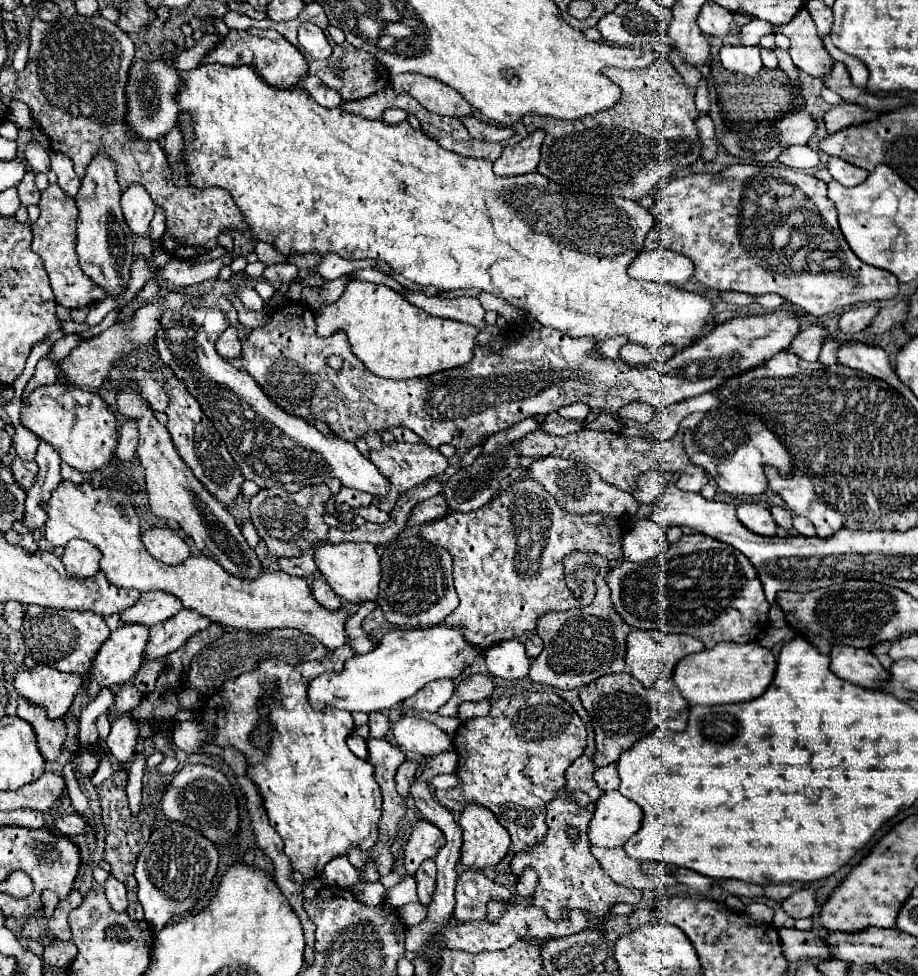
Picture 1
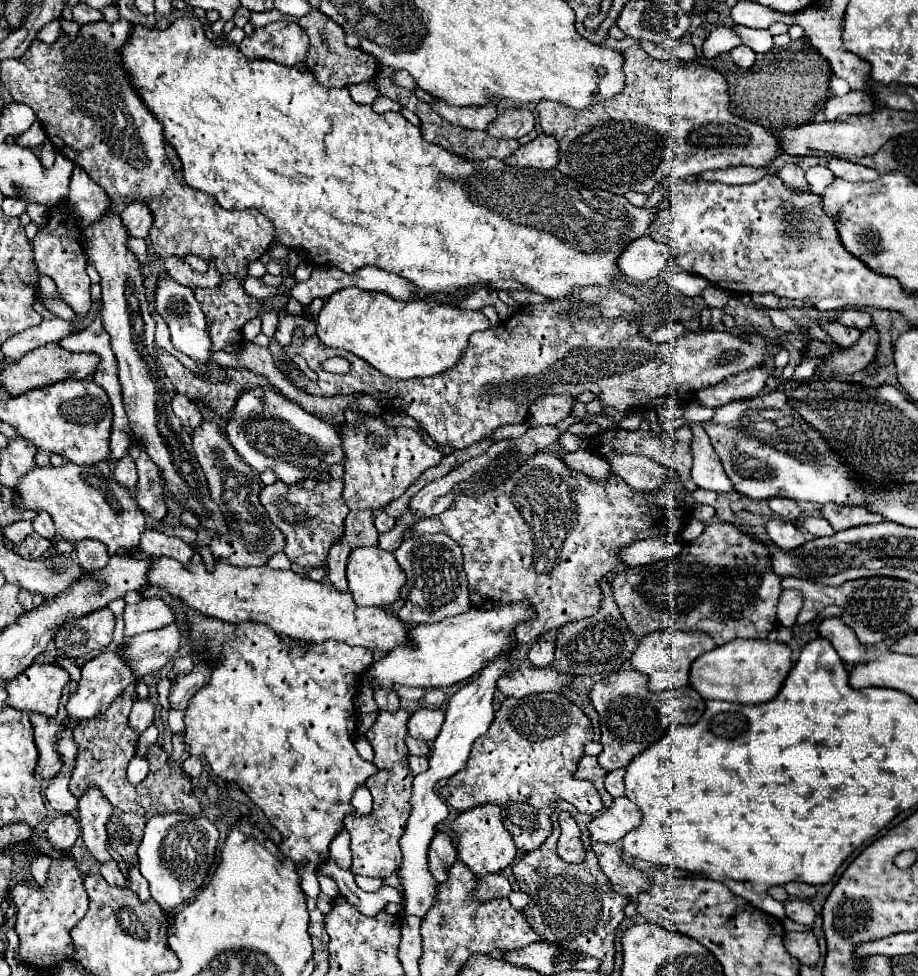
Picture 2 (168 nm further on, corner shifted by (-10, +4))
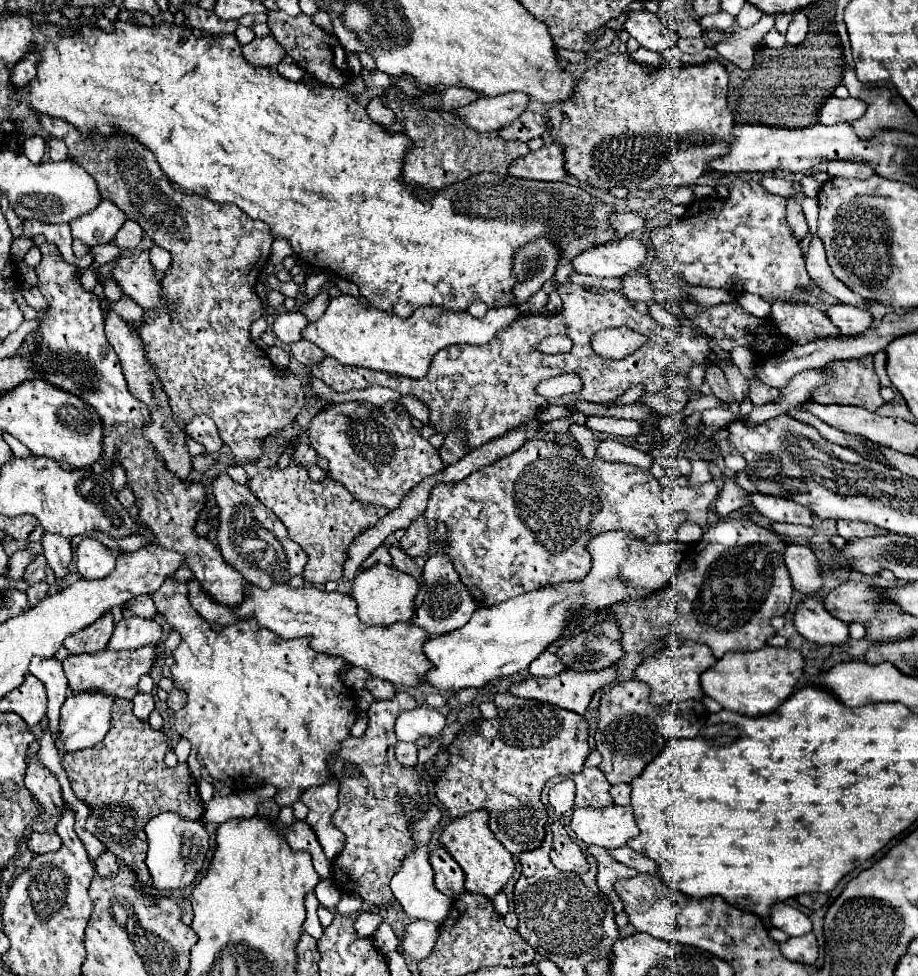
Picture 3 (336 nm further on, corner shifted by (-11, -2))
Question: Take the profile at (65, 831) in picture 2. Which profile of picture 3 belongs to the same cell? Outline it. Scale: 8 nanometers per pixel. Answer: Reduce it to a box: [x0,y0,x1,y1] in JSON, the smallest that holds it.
[28,831,62,853]

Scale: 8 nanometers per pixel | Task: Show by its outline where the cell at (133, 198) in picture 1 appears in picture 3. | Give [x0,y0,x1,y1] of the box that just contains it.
[116,219,142,249]

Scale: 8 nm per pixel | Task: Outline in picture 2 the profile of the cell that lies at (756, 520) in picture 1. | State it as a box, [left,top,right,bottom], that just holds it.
[765,519,805,551]

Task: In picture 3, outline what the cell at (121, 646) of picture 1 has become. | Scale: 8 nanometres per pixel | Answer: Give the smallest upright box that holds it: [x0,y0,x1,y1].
[56,691,114,753]

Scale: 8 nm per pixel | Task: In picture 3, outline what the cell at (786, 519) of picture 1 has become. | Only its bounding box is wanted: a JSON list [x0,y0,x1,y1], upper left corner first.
[750,493,812,525]

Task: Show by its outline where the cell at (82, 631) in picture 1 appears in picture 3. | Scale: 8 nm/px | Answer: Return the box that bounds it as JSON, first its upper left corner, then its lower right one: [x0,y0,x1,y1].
[64,613,114,655]

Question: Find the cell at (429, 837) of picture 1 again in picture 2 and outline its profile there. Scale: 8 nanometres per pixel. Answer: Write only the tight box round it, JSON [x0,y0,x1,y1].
[429,833,457,883]

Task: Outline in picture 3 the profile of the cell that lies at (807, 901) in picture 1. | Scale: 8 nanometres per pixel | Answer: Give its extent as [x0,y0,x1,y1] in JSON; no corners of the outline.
[770,903,812,937]

